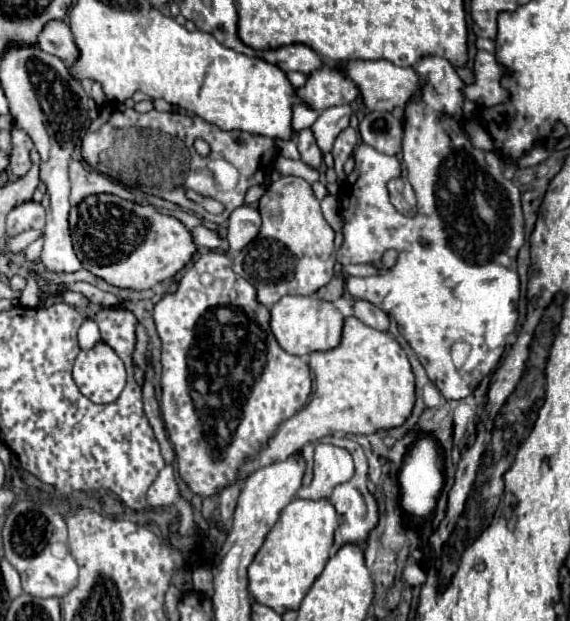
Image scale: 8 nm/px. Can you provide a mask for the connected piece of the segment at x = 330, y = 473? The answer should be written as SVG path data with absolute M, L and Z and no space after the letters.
M319 443L315 447L315 473L309 487L301 487L297 497L301 499L327 499L335 485L347 483L355 475L351 453L343 447Z

